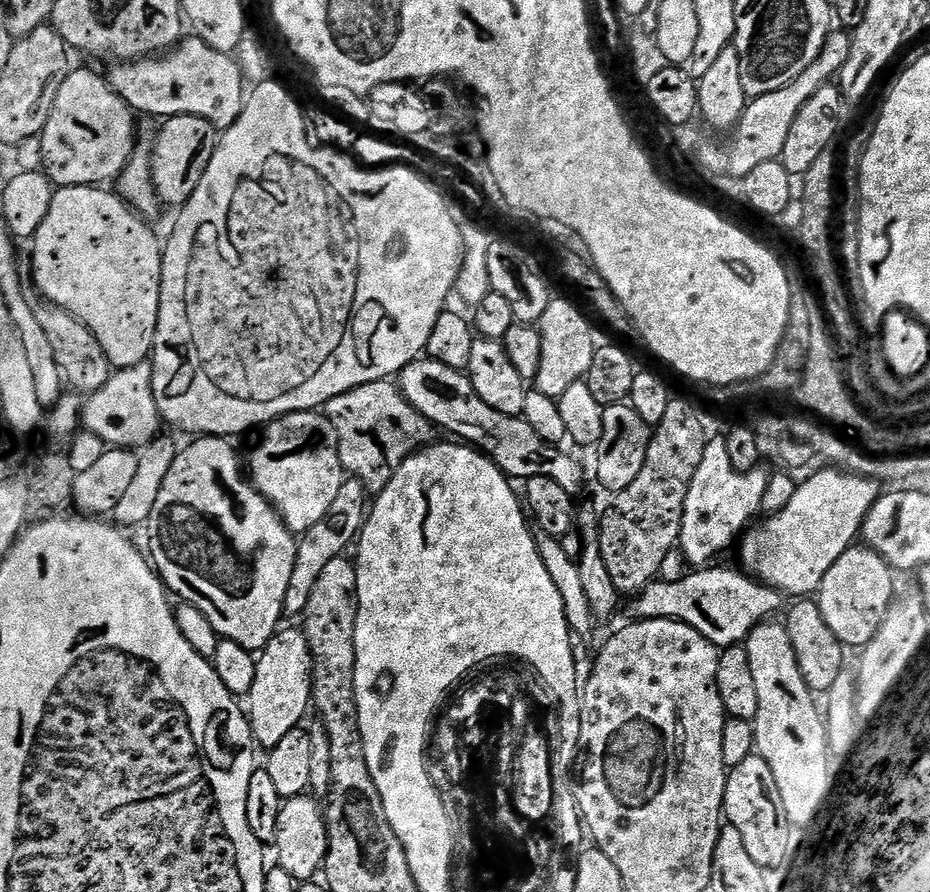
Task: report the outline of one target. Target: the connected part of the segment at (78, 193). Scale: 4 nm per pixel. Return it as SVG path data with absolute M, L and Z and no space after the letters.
M83 184L82 186L70 186L69 188L57 187L52 194L50 208L46 210L46 218L42 218L42 226L33 234L30 247L32 247L32 280L41 297L49 304L57 304L67 312L77 316L87 328L92 331L94 338L102 342L102 350L106 350L106 358L112 363L113 369L129 368L145 363L152 355L154 338L158 330L158 314L160 313L160 291L162 290L162 262L164 250L162 240L156 237L156 232L151 228L149 221L141 216L135 208L132 208L115 191L107 192L104 186Z

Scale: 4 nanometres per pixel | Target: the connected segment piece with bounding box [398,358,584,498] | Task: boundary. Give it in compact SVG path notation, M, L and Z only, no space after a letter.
M431 358L412 360L398 373L398 387L418 414L432 421L437 429L445 428L456 435L453 437L479 448L513 481L526 482L539 476L554 478L566 494L579 497L584 488L583 466L570 453L563 452L563 447L546 442L546 438L538 438L534 426L530 426L523 416L501 414L487 402L482 402L467 371L451 368Z

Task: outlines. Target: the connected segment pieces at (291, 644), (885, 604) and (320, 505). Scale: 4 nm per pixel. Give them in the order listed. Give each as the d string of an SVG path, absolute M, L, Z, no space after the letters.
M281 627L273 634L266 647L260 649L256 662L256 673L254 674L254 686L250 686L246 697L248 725L252 728L252 736L256 739L257 745L264 750L278 746L278 742L282 742L283 736L290 734L290 730L301 727L305 723L311 704L312 651L310 650L310 642L299 627Z
M853 546L826 570L818 589L818 603L826 626L834 630L845 649L863 650L879 632L888 609L894 603L892 596L894 569L880 553L867 546Z
M319 411L291 412L263 429L264 437L252 452L250 479L294 534L322 522L342 490L346 473L338 458L338 438L327 415Z

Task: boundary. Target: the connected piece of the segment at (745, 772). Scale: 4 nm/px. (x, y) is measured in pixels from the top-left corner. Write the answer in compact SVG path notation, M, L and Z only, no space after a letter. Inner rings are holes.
M754 754L746 758L746 762L738 762L738 766L729 771L723 819L732 824L738 834L742 834L742 842L745 843L750 858L754 858L760 868L773 870L772 868L780 868L784 863L785 867L789 863L793 855L794 825L788 821L782 804L782 793L778 790L778 781L774 778L769 763L762 757Z

